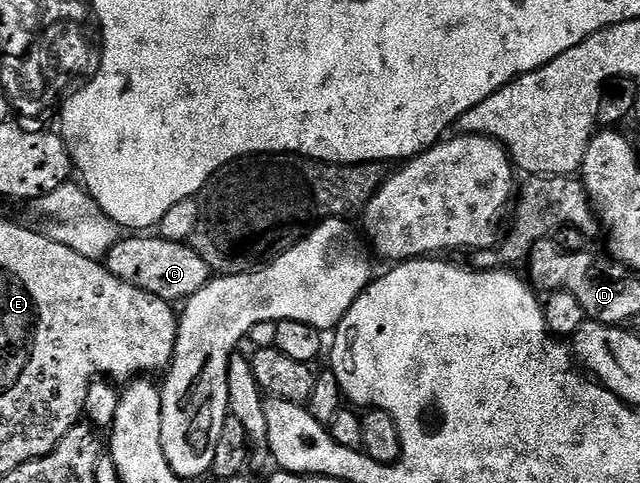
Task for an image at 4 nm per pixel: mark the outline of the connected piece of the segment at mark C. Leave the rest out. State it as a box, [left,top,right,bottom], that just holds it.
[105,234,212,302]

